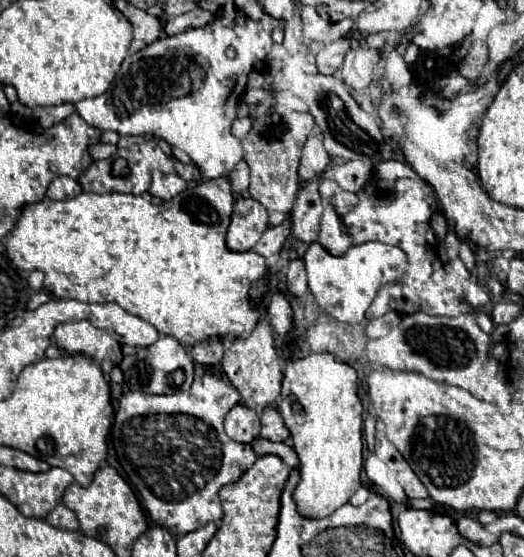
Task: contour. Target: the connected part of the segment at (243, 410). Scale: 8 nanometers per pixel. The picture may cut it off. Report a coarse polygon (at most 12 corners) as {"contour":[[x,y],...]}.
{"contour":[[235,404],[223,422],[225,434],[249,444],[259,436],[255,410]]}

